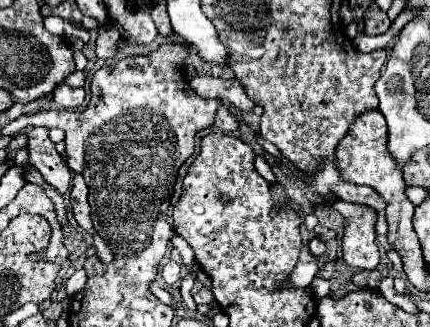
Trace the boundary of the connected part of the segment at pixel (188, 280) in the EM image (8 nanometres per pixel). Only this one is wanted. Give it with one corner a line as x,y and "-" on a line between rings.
187,273
183,277
183,281
181,281
181,287
179,287
181,297
183,297
183,301
185,301
185,305
187,305
189,311
195,311
195,301
193,301
193,295
191,295
193,285
195,285
195,273

